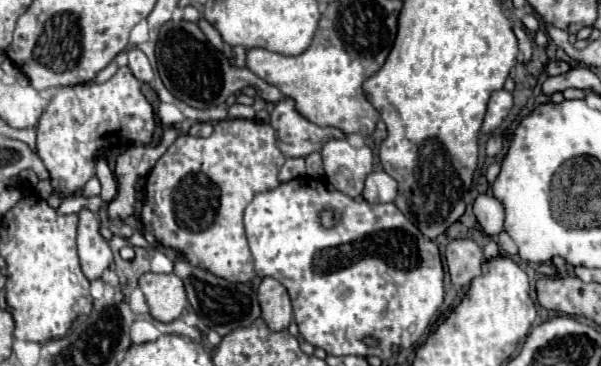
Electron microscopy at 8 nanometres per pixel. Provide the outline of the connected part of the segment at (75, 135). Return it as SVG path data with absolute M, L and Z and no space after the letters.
M123 66L103 84L75 84L55 92L37 122L37 154L51 174L57 194L71 196L95 176L95 162L111 144L151 144L155 132L153 106L141 90L141 82Z

